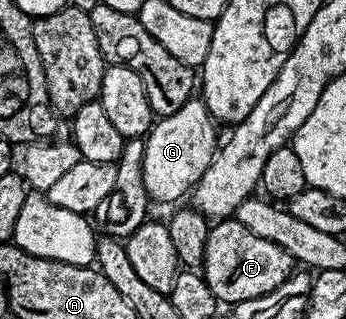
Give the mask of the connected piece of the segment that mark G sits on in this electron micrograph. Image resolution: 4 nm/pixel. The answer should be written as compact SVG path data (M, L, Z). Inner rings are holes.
M193 97L172 115L159 118L151 126L144 143L144 187L153 202L170 203L186 196L210 166L217 150L217 124L201 98Z

